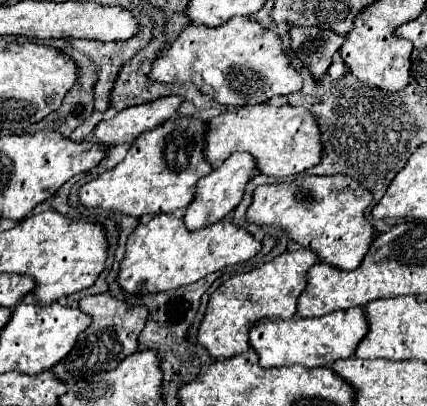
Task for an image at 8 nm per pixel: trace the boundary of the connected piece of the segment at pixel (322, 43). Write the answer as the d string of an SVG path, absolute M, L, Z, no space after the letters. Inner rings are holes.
M291 27L289 35L291 49L303 63L309 63L315 81L325 75L335 53L345 41L341 35L319 27Z

